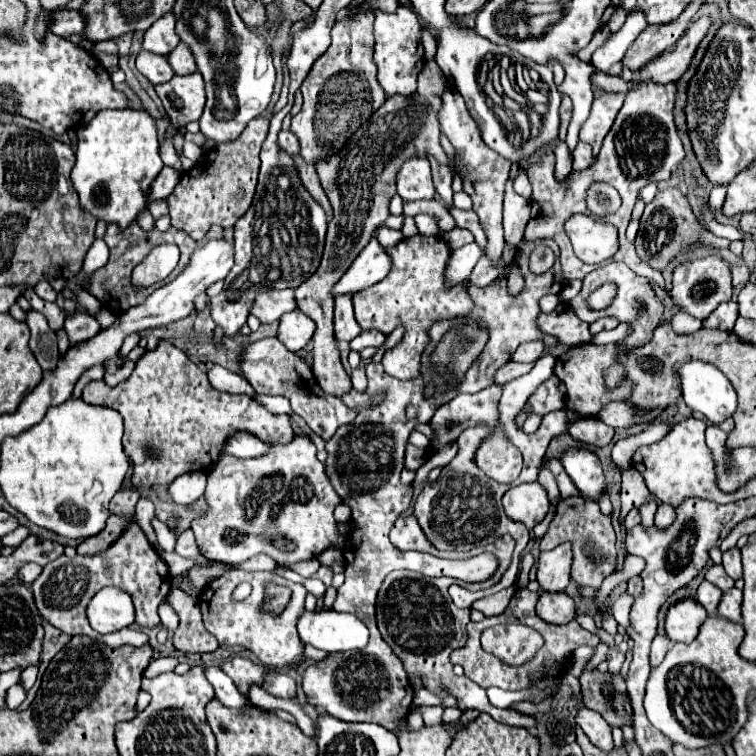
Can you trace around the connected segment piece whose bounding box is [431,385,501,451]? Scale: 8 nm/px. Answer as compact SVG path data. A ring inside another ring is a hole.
M491 385L475 395L457 395L447 405L439 407L431 419L435 443L431 447L439 451L443 443L455 441L467 427L477 423L497 425L497 401L501 397L501 385Z

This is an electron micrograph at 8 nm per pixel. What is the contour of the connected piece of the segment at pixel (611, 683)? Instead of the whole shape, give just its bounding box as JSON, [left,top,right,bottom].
[581,671,633,727]

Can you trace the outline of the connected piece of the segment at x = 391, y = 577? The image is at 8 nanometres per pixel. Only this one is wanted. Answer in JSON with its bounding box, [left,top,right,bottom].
[377,571,537,729]

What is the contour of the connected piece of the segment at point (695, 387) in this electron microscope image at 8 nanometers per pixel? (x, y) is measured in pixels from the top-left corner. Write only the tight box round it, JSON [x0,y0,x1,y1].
[679,361,737,423]

